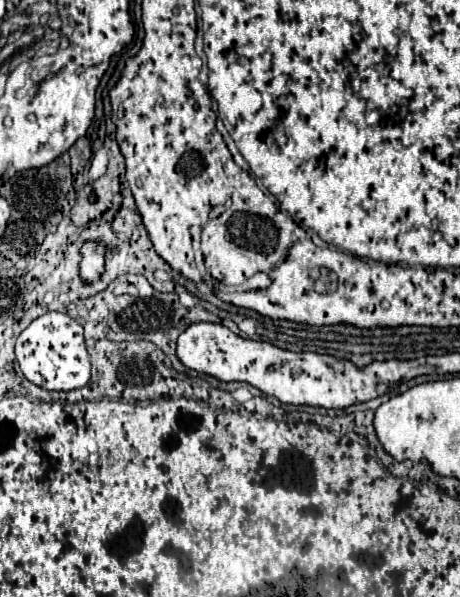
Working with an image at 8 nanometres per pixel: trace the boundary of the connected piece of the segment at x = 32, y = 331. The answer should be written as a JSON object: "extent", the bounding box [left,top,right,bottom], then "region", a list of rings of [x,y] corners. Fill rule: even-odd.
{"extent":[16,313,90,391],"region":[[[44,313],[16,339],[16,359],[28,381],[46,391],[72,391],[90,381],[90,357],[84,345],[82,325],[66,313]]]}

